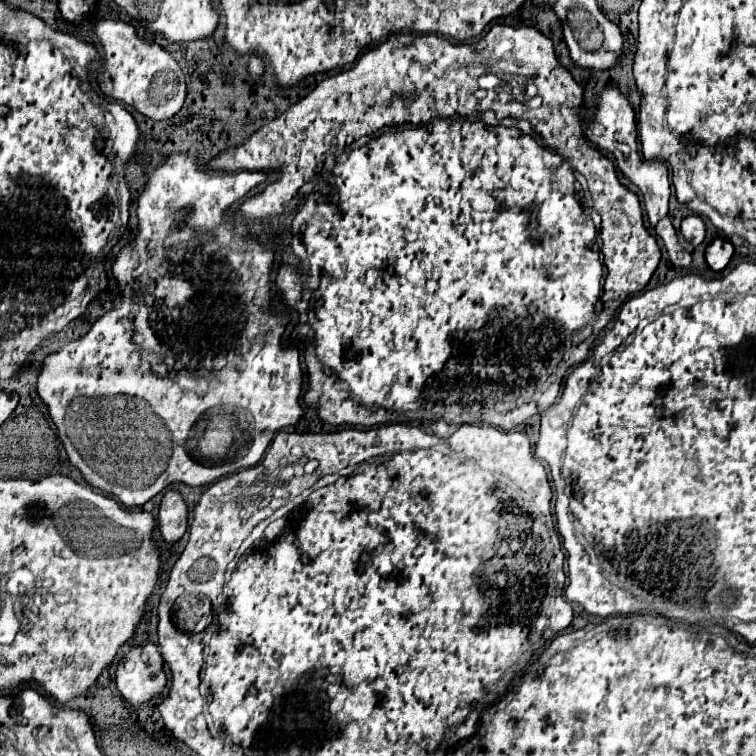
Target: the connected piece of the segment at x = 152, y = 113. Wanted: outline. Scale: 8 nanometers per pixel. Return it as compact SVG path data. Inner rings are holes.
M97 19L93 21L93 25L105 51L105 67L99 75L99 87L103 95L131 105L139 113L155 121L173 117L181 109L187 95L185 75L177 61L161 45L141 39L137 35L137 29L129 23Z

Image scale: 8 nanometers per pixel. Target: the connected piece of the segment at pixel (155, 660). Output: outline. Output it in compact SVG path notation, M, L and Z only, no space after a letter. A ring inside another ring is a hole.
M153 643L129 651L117 669L117 689L133 709L141 709L157 699L167 685L163 659Z

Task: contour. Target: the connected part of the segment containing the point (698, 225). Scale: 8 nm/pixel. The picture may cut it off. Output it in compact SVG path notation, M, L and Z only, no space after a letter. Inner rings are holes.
M689 215L681 221L681 235L693 245L701 245L705 239L705 221L699 215Z

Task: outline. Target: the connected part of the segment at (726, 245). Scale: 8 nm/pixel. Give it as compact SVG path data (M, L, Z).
M715 239L709 247L707 247L707 251L705 251L705 259L707 259L707 263L709 263L709 267L713 269L713 271L721 271L721 269L725 269L727 267L727 263L729 263L729 259L731 259L731 255L733 255L733 245L731 245L731 241L729 239Z

